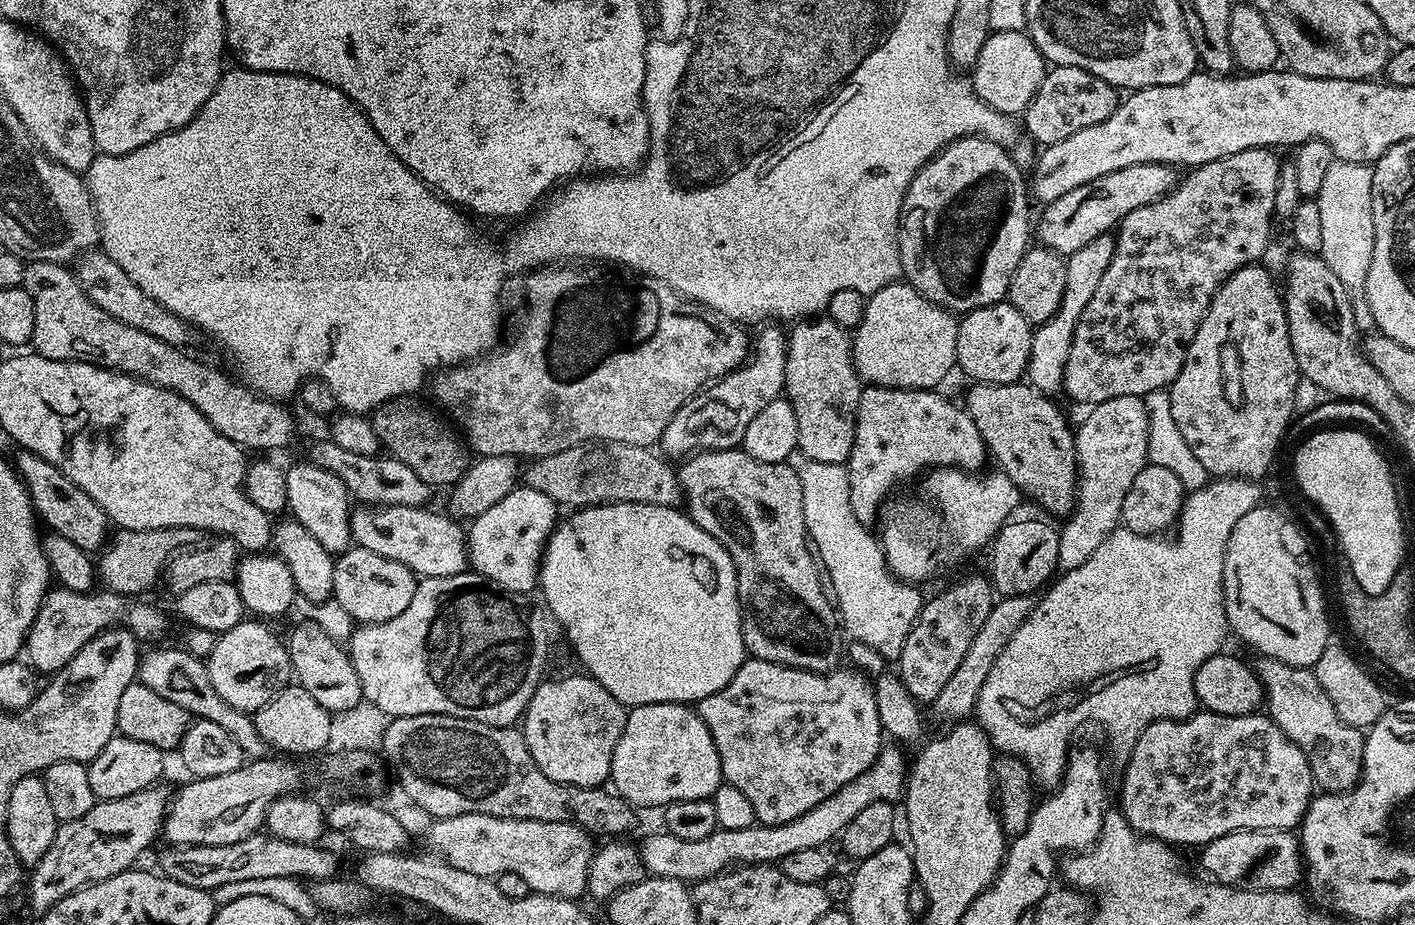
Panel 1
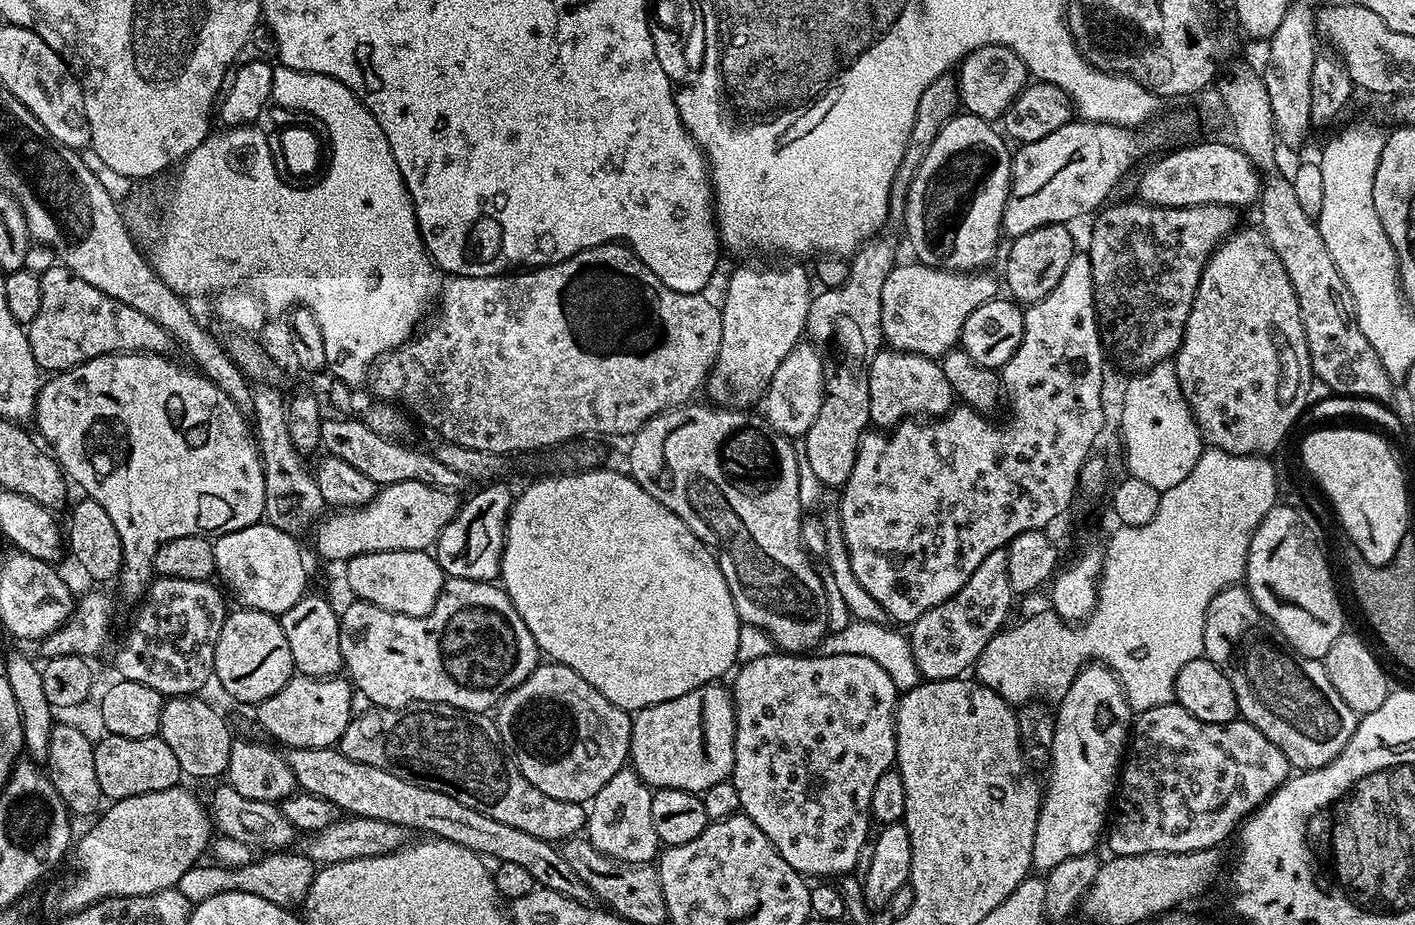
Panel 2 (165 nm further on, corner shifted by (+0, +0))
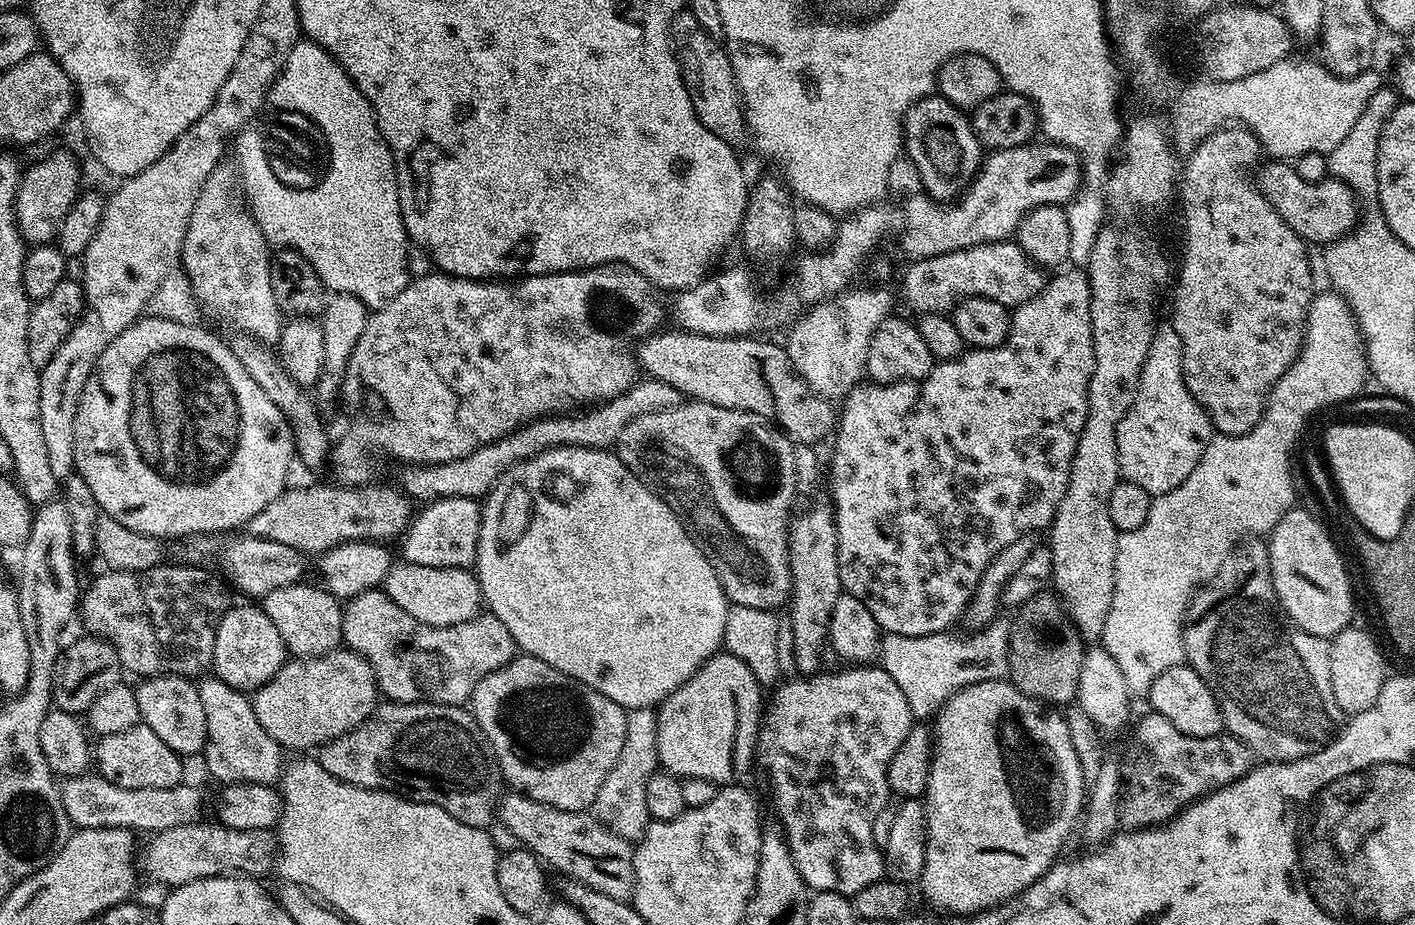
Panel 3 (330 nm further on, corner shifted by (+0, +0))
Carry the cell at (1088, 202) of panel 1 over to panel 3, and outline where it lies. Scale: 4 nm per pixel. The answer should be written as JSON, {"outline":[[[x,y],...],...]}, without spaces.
{"outline":[[[1268,162],[1264,169],[1261,167],[1259,169],[1260,177],[1255,177],[1254,183],[1257,188],[1259,188],[1260,193],[1270,202],[1272,209],[1279,214],[1280,217],[1286,222],[1286,226],[1290,226],[1290,230],[1294,230],[1294,234],[1298,234],[1300,239],[1307,242],[1309,245],[1315,246],[1315,244],[1322,244],[1321,246],[1329,246],[1335,243],[1336,240],[1342,240],[1356,227],[1358,223],[1358,211],[1356,212],[1356,206],[1358,207],[1358,197],[1356,192],[1354,192],[1351,187],[1344,184],[1343,181],[1337,180],[1335,178],[1325,178],[1318,181],[1316,184],[1314,182],[1306,182],[1306,178],[1298,178],[1295,167],[1288,162]]]}

